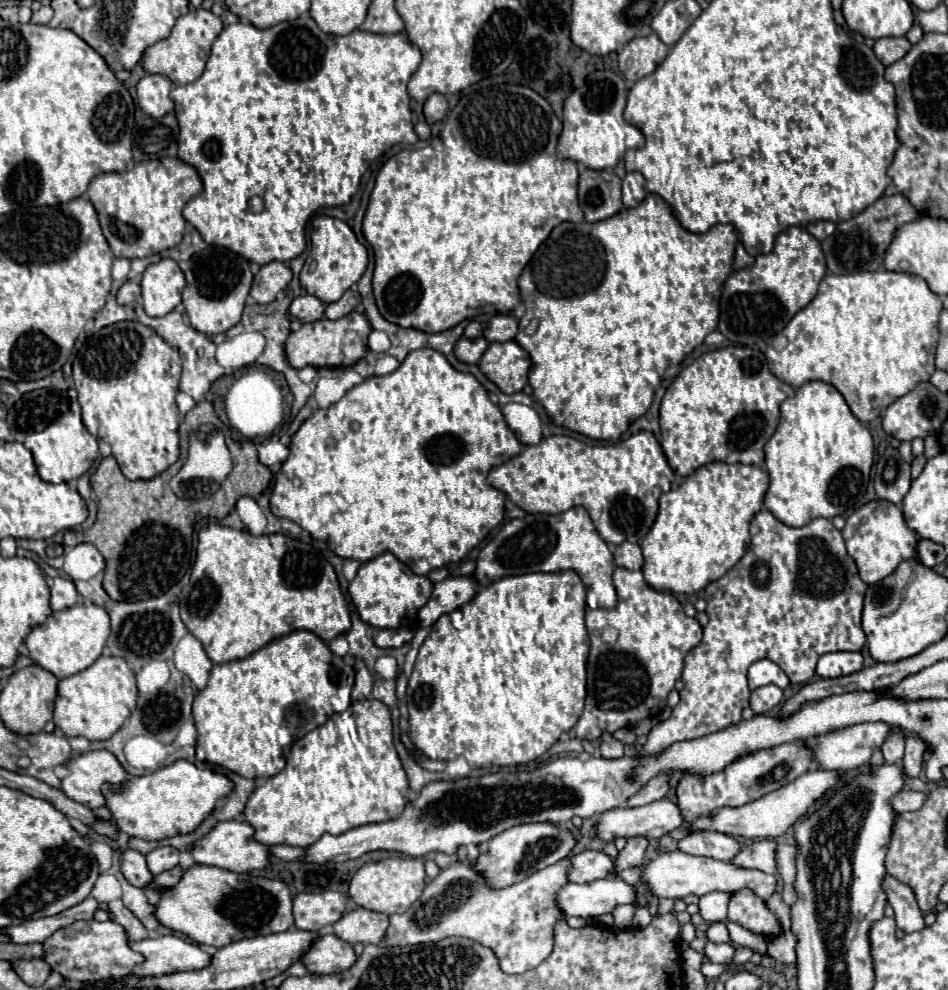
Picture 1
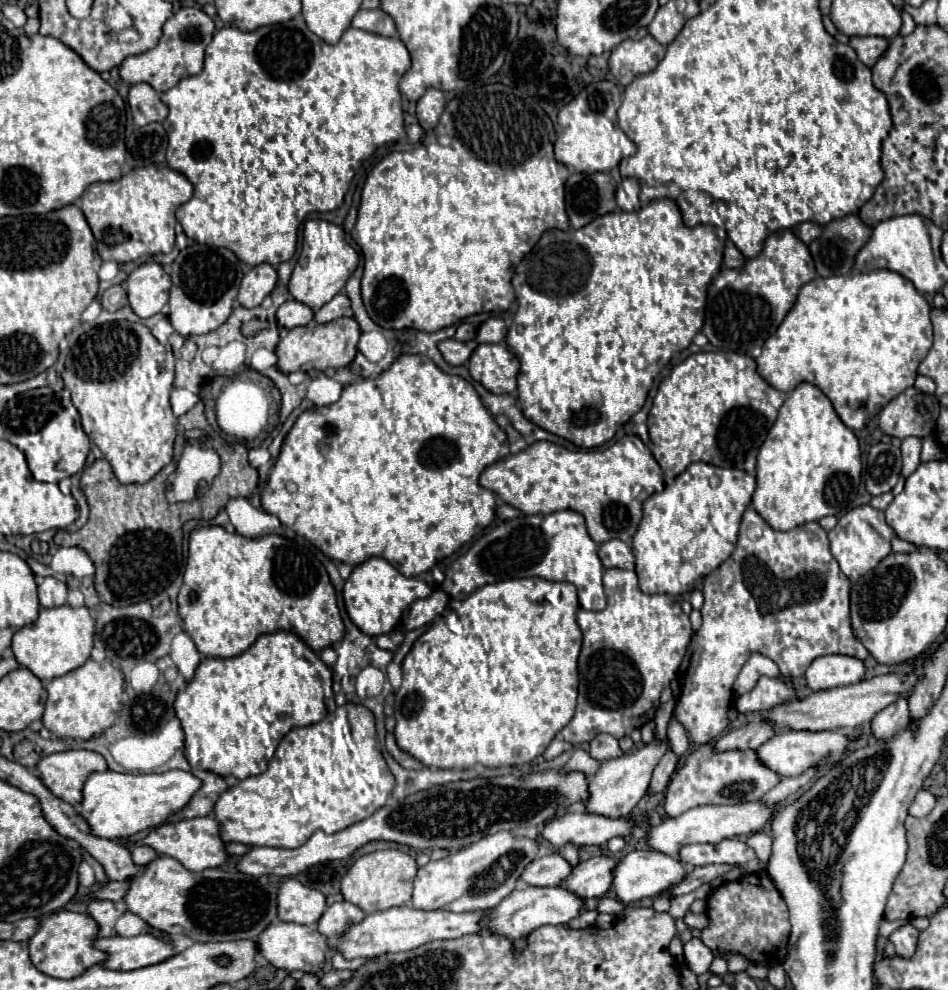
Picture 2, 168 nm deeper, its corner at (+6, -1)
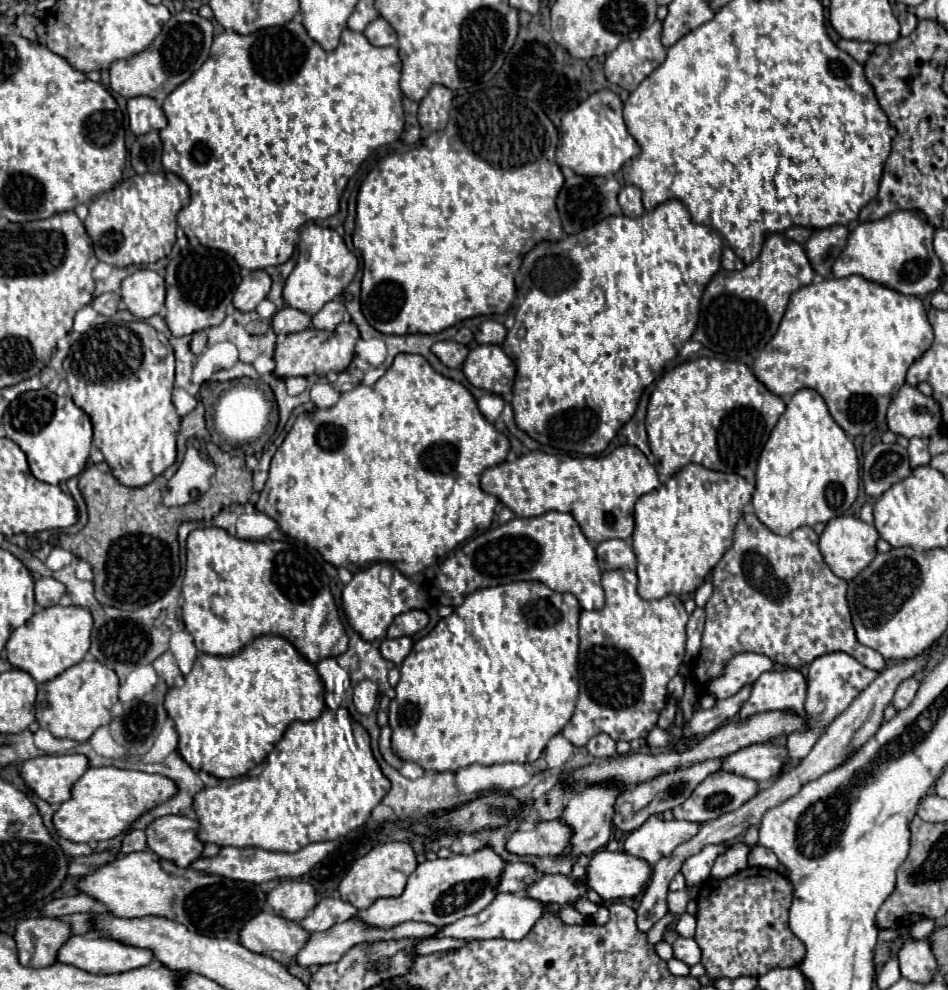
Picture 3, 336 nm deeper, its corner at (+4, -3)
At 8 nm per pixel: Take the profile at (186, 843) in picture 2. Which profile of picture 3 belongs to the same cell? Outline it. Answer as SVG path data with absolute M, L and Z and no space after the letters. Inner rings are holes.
M187 816L155 818L145 830L147 848L179 868L187 868L203 852L203 842L197 840L197 830L197 820Z

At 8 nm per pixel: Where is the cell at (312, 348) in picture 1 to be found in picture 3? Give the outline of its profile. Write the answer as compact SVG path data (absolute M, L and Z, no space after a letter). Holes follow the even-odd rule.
M353 322L339 324L333 332L307 328L303 332L289 334L281 344L275 346L275 376L325 376L327 372L343 372L355 354L355 342L359 340L359 330Z

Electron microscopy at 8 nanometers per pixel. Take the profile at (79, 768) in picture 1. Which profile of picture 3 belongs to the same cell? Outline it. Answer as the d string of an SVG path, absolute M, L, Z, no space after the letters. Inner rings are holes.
M81 754L37 756L25 760L19 774L23 782L51 806L71 798L71 786L83 776L89 762Z

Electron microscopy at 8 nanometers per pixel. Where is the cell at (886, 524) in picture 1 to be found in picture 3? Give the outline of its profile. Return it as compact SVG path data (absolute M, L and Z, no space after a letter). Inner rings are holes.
M837 516L825 524L825 530L819 536L819 550L835 576L843 580L851 580L863 568L867 568L867 564L875 558L877 540L879 540L879 534L873 524L865 524L855 516Z

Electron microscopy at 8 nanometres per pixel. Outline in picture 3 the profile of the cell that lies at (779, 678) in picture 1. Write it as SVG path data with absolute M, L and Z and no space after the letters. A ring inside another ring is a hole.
M741 652L735 654L723 668L723 674L715 680L709 680L705 690L717 700L737 694L745 684L755 682L763 672L773 670L773 662L763 654Z

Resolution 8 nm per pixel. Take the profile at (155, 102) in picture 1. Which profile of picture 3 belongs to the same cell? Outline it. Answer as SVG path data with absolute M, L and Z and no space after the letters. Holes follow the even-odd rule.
M147 96L129 98L127 112L129 112L129 126L135 136L147 134L151 130L161 130L167 126L167 118L153 98Z

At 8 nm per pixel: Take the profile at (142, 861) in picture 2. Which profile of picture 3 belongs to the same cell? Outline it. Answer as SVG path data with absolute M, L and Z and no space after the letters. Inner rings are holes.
M129 830L121 842L121 852L129 854L129 852L141 852L141 850L147 850L145 832L143 830Z

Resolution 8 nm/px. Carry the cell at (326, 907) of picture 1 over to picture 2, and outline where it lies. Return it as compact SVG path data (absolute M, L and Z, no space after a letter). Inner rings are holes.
M289 878L279 890L279 920L295 924L317 924L321 910L325 910L327 900L321 891L305 885L295 878Z

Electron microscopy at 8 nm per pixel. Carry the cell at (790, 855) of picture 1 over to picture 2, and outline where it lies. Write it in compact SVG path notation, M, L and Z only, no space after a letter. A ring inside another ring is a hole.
M757 832L757 834L751 834L747 838L747 846L751 846L757 854L757 858L761 858L761 862L769 862L769 854L771 854L771 846L773 846L773 840L771 836L767 836L765 832Z

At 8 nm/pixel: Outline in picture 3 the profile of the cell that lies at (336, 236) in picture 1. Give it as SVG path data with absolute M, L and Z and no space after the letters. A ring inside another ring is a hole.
M309 224L301 230L297 250L299 250L299 258L297 258L293 272L285 280L283 300L291 308L297 308L297 310L313 316L327 302L331 302L335 296L339 296L347 288L347 284L355 278L359 262L349 252L343 238L335 230L321 228L319 224Z

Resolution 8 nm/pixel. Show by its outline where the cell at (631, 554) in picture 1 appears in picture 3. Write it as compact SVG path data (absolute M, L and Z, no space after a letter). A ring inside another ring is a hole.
M603 540L595 546L601 570L635 570L635 552L625 540Z

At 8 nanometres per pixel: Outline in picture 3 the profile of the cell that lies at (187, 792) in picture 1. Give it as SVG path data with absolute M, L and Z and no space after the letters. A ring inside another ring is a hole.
M103 766L89 768L71 788L71 798L61 802L53 814L53 826L57 834L71 842L89 840L111 840L123 834L143 812L151 810L155 804L165 802L177 792L173 780L159 774L147 774L141 770Z

